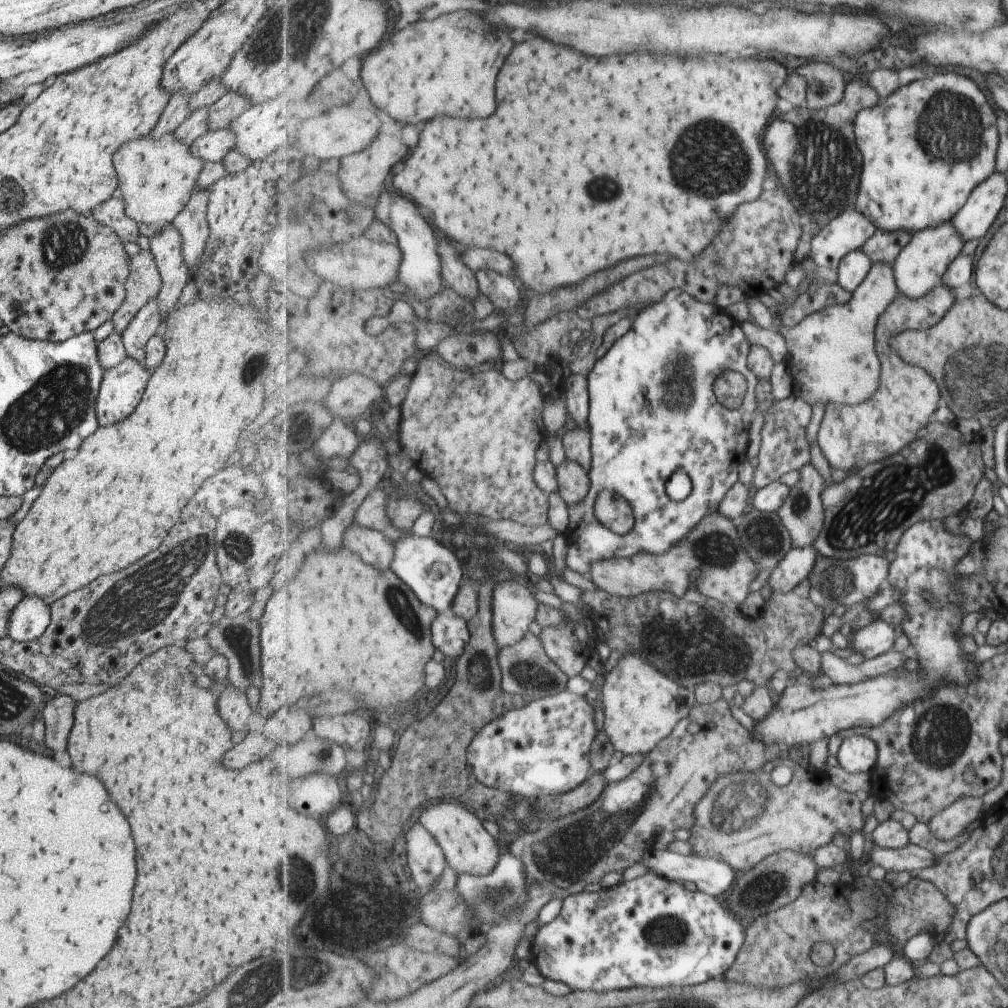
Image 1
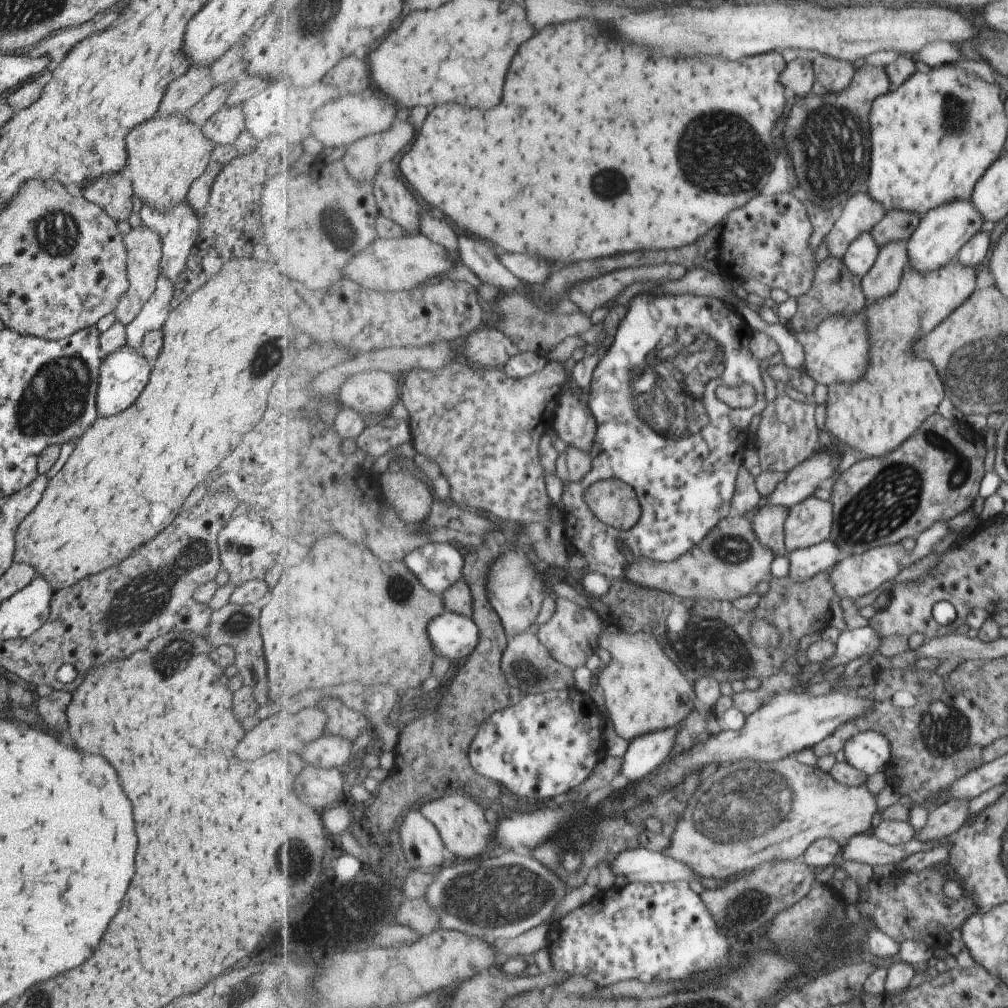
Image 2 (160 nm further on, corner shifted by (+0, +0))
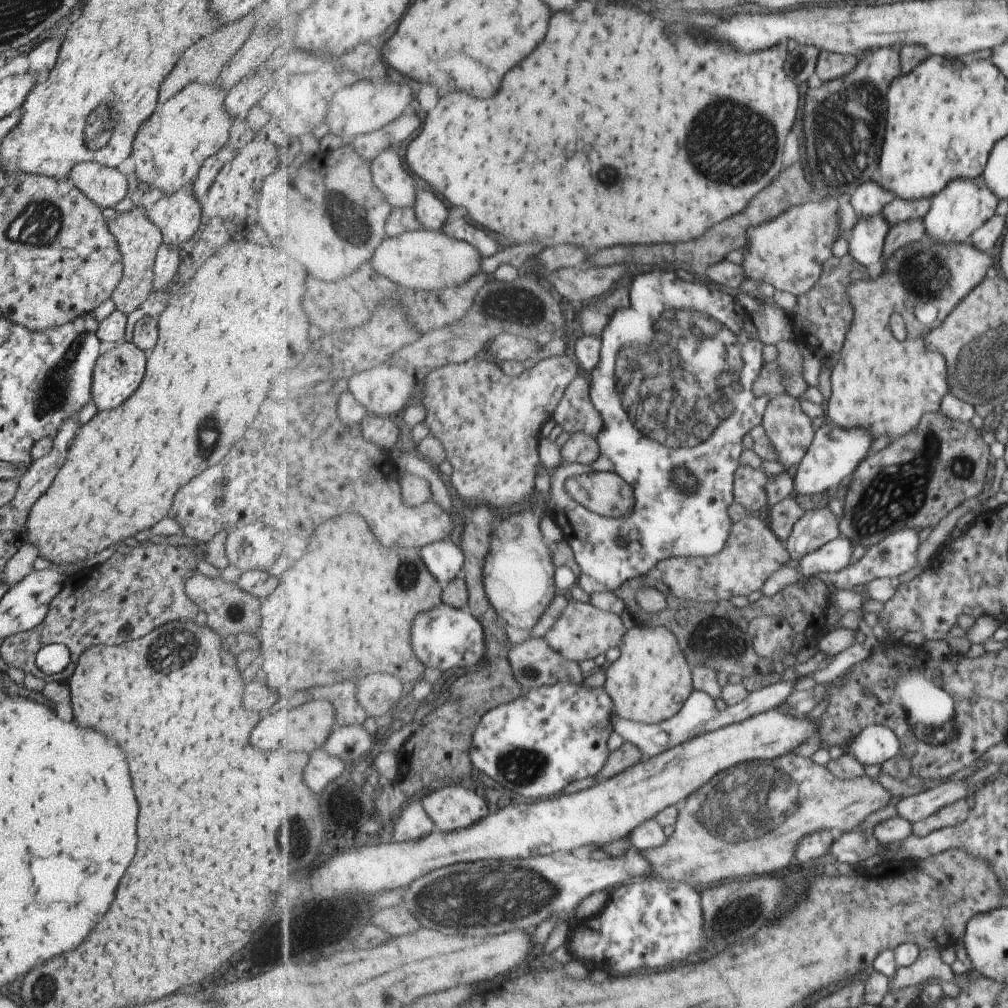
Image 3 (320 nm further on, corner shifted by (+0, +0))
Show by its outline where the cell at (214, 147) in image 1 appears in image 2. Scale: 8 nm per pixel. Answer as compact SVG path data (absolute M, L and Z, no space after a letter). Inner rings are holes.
M241 104L221 107L202 124L200 129L214 144L231 144L237 138L237 134L244 129Z

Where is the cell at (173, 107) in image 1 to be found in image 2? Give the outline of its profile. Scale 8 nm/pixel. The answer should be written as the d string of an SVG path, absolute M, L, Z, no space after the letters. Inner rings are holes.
M191 65L168 82L155 115L185 115L189 108L209 92L211 83L207 65Z

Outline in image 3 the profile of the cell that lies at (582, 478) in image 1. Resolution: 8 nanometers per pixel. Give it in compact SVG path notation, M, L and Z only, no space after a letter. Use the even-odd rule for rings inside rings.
M576 432L569 436L562 447L562 460L565 463L594 463L600 457L598 437L586 432Z

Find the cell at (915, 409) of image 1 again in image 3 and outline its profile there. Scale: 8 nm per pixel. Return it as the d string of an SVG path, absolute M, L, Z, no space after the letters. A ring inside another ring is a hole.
M926 234L920 241L895 252L878 277L851 283L848 296L855 309L855 316L845 335L842 350L838 353L838 362L832 370L831 396L825 404L824 417L844 429L867 427L874 438L887 434L893 441L912 432L925 414L939 412L945 394L952 390L951 373L945 355L939 351L929 352L925 348L925 340L933 329L943 325L947 314L961 299L965 299L975 284L984 279L985 272L993 267L992 264L991 255L974 247L969 239L959 244L946 245ZM929 302L936 307L939 315L933 322L921 322L921 306L929 306ZM895 311L905 320L907 336L904 341L897 340L891 332L891 314L895 314Z

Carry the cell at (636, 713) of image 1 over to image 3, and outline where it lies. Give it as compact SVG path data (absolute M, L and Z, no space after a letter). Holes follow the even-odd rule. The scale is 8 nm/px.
M635 626L623 637L621 650L621 658L611 664L603 685L610 694L614 714L630 721L656 725L679 713L695 688L693 668L677 635L669 627Z

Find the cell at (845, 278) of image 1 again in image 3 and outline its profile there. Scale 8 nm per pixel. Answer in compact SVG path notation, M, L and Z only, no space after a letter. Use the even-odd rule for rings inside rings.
M881 213L863 217L850 232L849 254L862 265L877 264L885 258L884 246L891 229L890 222Z

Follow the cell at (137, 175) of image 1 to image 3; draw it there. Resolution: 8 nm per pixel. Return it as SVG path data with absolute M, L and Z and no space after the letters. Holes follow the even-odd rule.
M189 83L163 104L157 104L153 114L138 128L130 155L133 157L134 174L138 182L145 182L151 189L159 189L166 195L191 184L203 161L214 155L227 142L231 118L224 109L224 92L213 85Z

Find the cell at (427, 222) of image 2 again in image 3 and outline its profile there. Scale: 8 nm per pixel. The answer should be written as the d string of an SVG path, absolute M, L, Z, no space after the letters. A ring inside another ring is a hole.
M431 190L416 192L416 203L413 207L425 228L432 231L442 230L449 216L449 208L445 206L445 202Z

